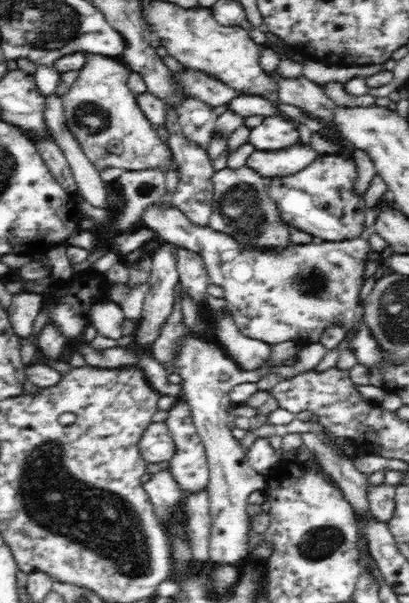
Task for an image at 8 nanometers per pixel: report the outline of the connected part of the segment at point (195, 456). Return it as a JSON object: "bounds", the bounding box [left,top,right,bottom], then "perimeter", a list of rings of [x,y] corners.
{"bounds":[164,400,209,493],"perimeter":[[[178,400],[168,411],[168,417],[164,422],[175,445],[175,452],[173,458],[169,459],[167,470],[174,476],[179,488],[186,491],[186,493],[198,493],[202,489],[207,489],[209,479],[207,455],[201,437],[192,421],[189,406],[185,402]]]}

